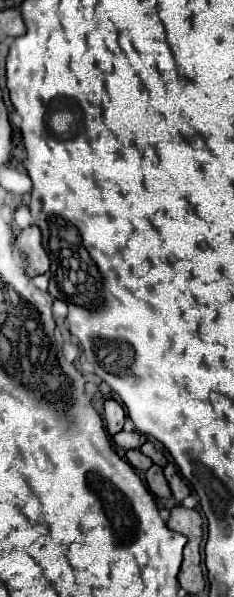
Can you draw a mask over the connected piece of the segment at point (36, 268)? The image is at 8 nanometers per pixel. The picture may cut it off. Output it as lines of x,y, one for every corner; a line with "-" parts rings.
37,226
23,230
21,236
17,238
17,244
19,244
19,248
27,260
27,274
29,276
39,276
39,274
49,272
51,260
43,248
41,230

